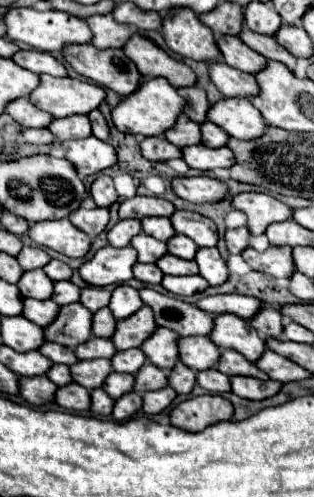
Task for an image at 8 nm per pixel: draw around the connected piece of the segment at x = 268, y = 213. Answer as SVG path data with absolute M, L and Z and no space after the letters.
M240 193L234 197L234 207L246 213L252 235L262 235L268 225L292 219L292 209L266 193Z

